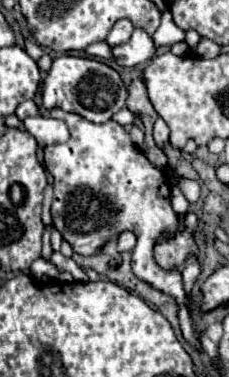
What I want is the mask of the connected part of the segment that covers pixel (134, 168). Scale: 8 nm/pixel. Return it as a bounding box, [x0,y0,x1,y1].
[45,107,197,343]

